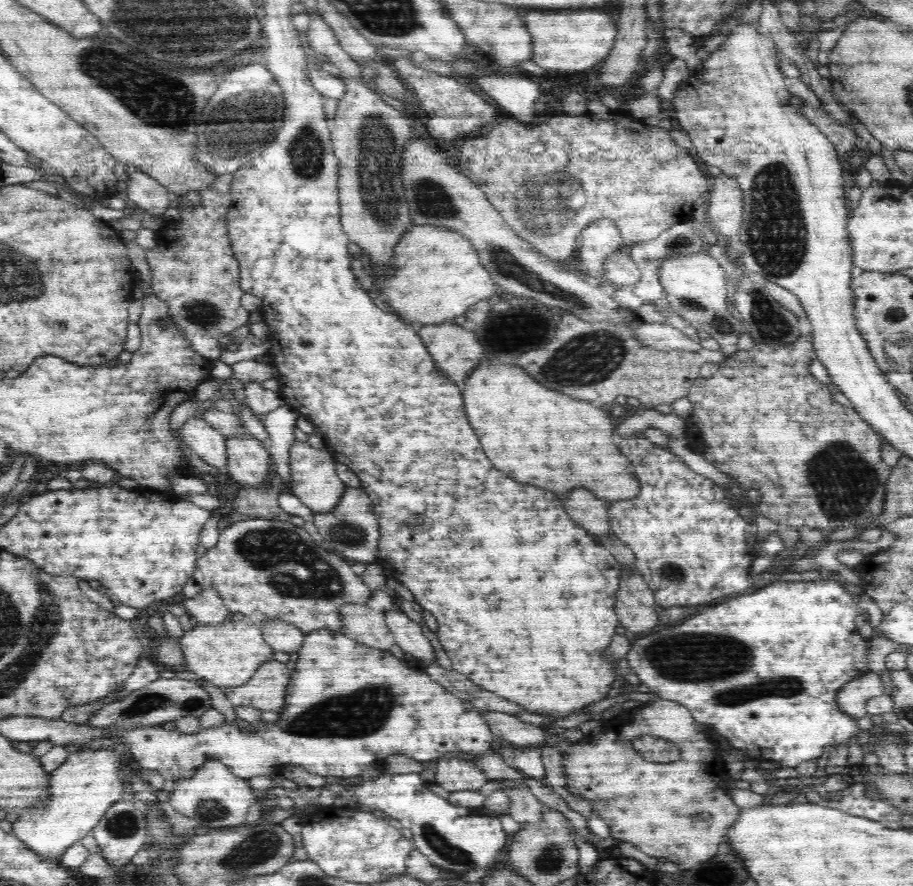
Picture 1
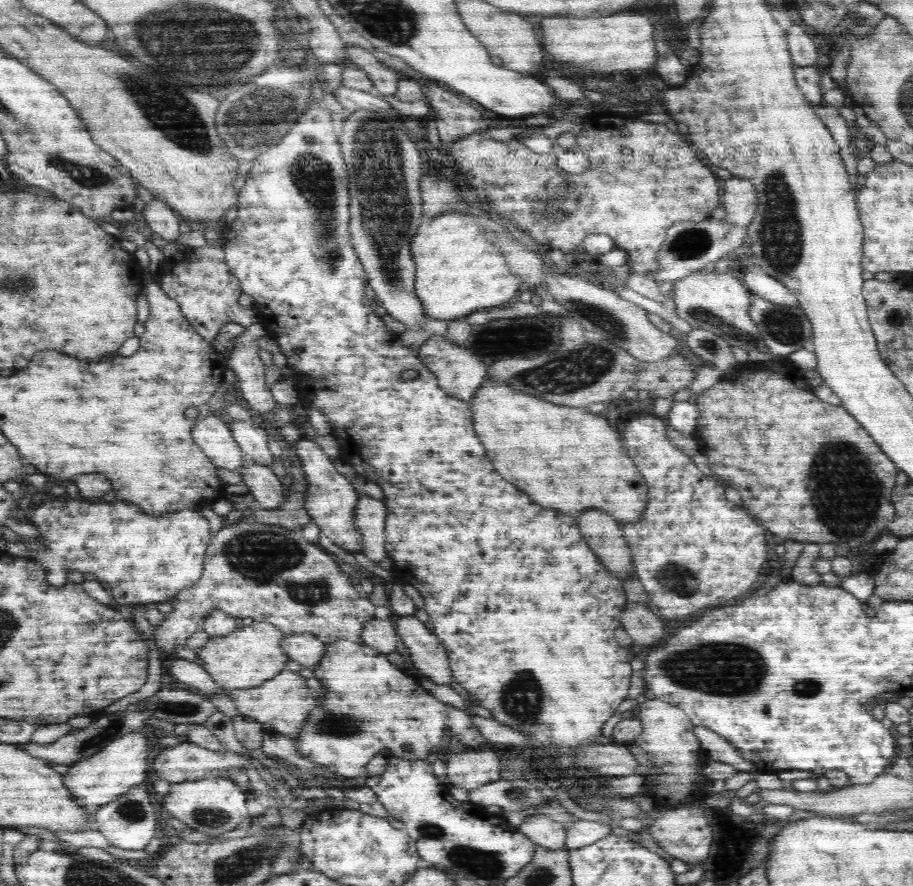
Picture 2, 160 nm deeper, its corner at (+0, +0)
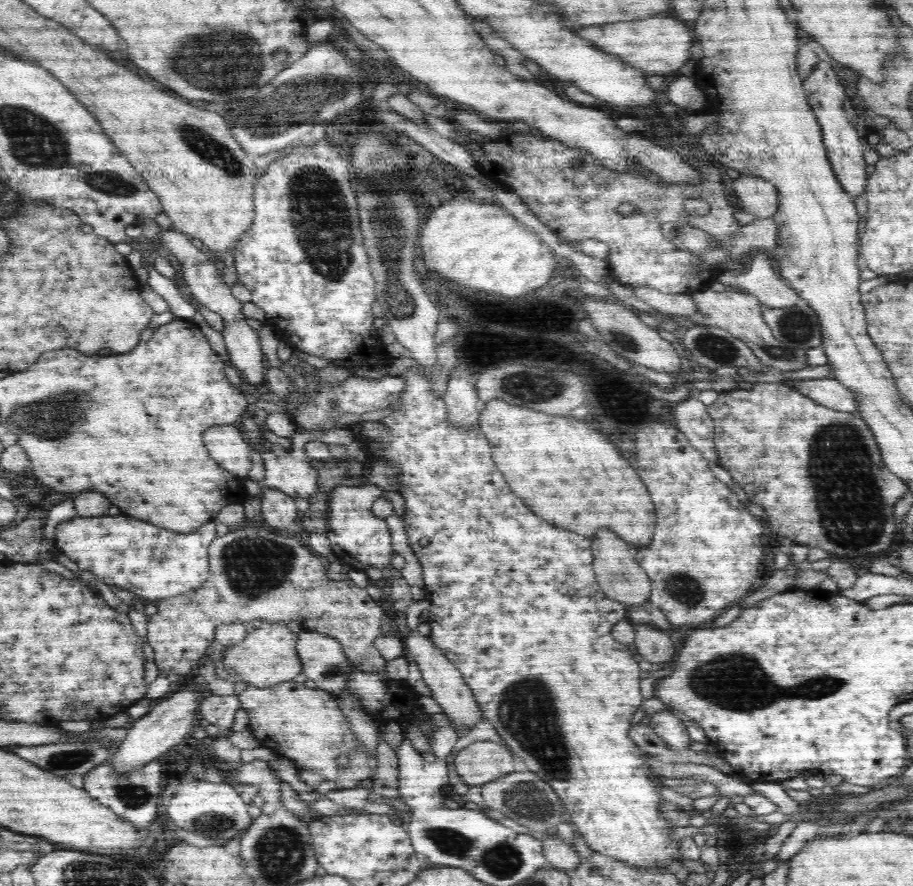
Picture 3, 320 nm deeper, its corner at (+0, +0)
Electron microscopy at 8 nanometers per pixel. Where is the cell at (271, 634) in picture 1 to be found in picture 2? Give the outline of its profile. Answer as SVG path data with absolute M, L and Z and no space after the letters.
M288 633L282 638L282 649L289 660L294 660L303 666L314 670L318 666L318 660L322 658L323 641L310 633Z

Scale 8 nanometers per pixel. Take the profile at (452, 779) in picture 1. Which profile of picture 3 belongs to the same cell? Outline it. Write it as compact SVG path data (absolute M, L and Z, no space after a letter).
M474 742L454 757L456 772L469 786L481 787L505 774L514 772L514 755L500 743Z

